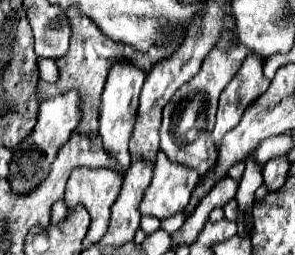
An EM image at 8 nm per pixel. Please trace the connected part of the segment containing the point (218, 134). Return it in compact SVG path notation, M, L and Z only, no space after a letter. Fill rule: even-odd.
M248 55L230 85L220 95L216 125L212 131L214 143L220 143L222 137L240 123L246 107L258 99L268 85L270 81L262 75L262 59L258 55Z

